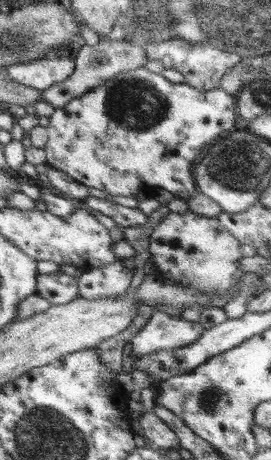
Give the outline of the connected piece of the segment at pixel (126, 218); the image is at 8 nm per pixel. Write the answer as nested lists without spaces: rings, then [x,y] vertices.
[[[91,195],[84,201],[84,203],[92,207],[92,209],[100,211],[100,213],[103,213],[108,217],[112,217],[115,222],[125,228],[144,225],[150,216],[146,211],[142,211],[140,207],[125,207],[124,205],[120,205],[106,198],[100,199]]]

